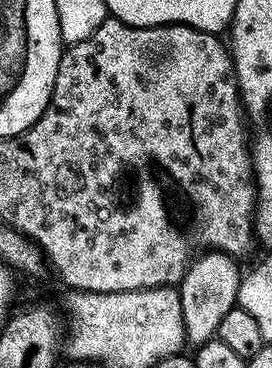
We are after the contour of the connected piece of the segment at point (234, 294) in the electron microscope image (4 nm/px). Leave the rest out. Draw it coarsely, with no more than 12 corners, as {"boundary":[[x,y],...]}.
{"boundary":[[208,251],[178,284],[185,337],[215,339],[242,271]]}

